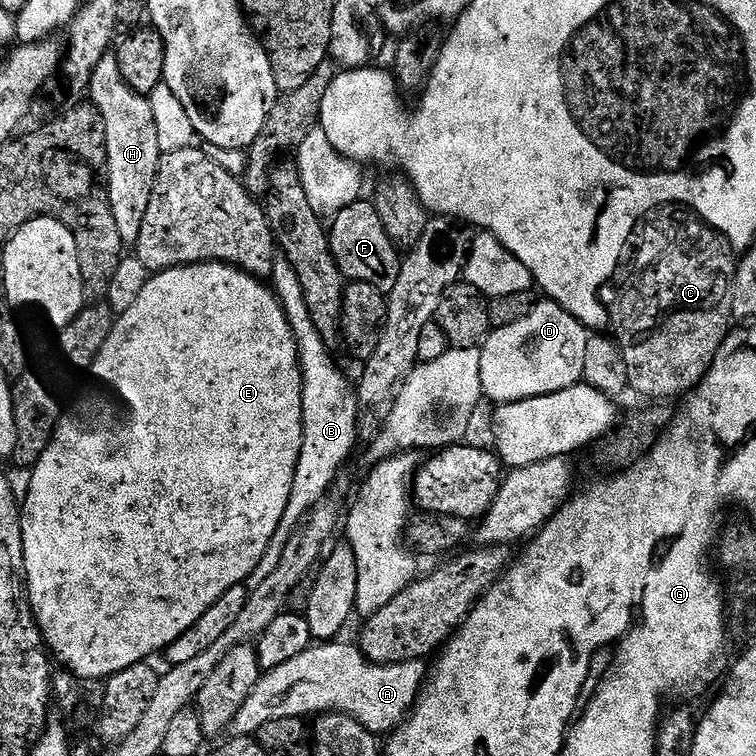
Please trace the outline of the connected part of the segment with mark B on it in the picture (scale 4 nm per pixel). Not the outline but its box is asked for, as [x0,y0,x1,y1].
[293,348,358,502]

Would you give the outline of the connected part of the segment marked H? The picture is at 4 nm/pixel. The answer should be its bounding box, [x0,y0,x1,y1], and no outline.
[86,54,161,246]

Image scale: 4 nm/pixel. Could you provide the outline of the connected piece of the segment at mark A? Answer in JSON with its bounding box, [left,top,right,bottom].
[232,642,426,737]

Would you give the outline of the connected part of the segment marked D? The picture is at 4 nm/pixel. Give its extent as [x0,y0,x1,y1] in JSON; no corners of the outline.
[480,298,590,405]

